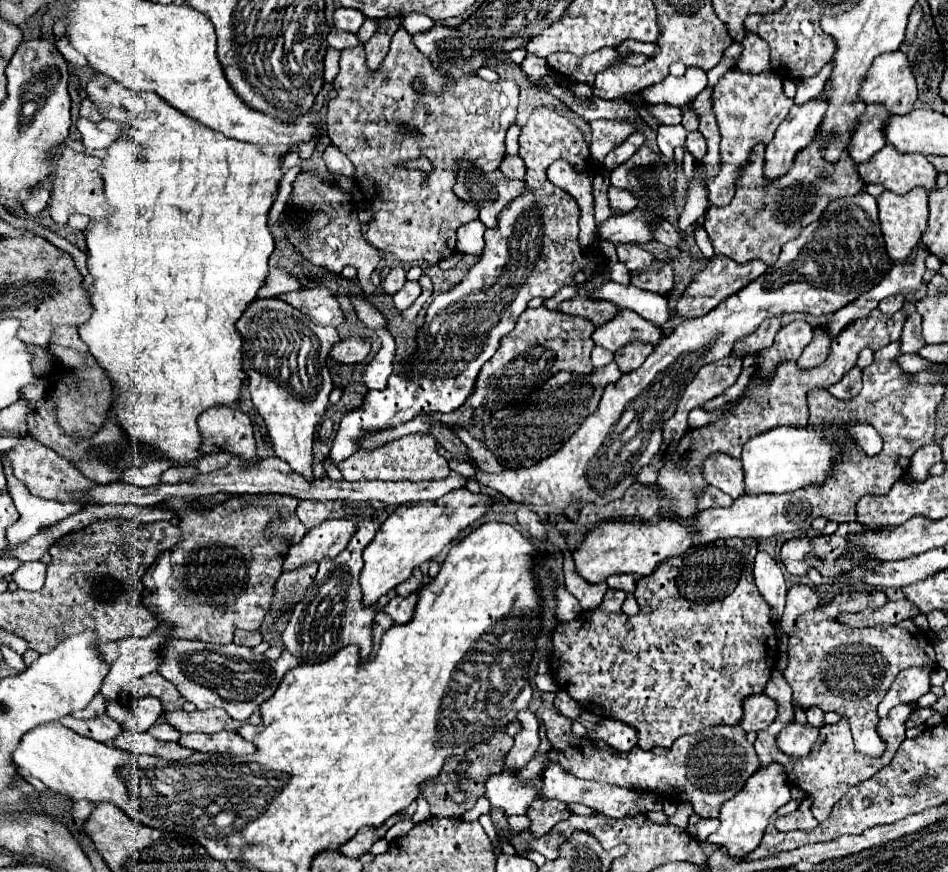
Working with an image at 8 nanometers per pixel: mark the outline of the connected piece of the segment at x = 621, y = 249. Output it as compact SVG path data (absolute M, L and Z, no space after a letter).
M618 245L616 251L618 251L618 259L630 271L636 271L638 269L638 263L654 263L654 255L648 253L648 251L644 251L638 245Z

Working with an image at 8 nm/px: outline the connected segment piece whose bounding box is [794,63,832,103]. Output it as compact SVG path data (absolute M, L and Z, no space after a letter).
M828 63L816 77L798 81L798 93L796 93L794 101L796 101L796 103L804 103L804 101L810 101L812 97L818 97L820 91L824 89L826 79L830 77L830 73L832 73L832 63Z

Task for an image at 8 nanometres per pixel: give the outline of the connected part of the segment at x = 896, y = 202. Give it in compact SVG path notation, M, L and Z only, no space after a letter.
M920 187L912 189L912 193L906 195L894 195L886 191L878 199L878 209L880 209L880 225L886 241L886 251L892 261L904 261L912 253L912 249L920 243L922 233L928 225L928 191Z

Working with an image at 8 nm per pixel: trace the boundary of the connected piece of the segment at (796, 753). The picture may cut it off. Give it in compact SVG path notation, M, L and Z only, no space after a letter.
M788 723L778 733L776 745L788 757L804 757L812 749L816 739L818 739L818 729L816 727L812 727L812 725L802 727L798 723Z

